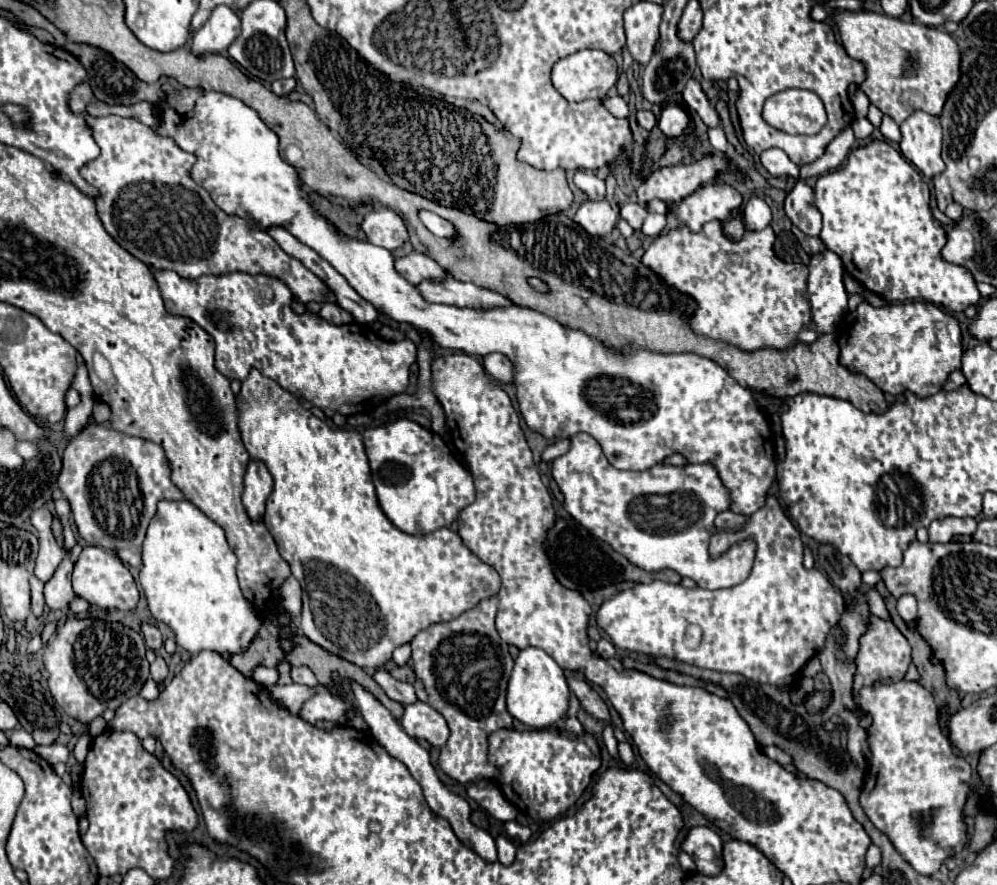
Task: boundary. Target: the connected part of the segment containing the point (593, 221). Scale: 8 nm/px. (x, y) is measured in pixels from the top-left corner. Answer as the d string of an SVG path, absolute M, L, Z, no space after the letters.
M612 171L606 177L605 183L608 187L604 200L600 200L600 202L586 200L578 208L578 212L574 216L574 222L584 226L584 230L588 230L588 234L608 236L619 220L619 214L611 206L613 194L617 186Z

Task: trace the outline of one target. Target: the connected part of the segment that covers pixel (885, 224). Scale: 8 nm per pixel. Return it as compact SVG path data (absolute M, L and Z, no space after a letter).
M872 140L870 144L850 152L846 166L820 176L814 188L814 202L824 222L820 232L822 242L828 250L840 256L844 270L870 292L888 302L922 298L950 312L964 312L968 306L978 304L980 292L972 274L966 268L954 266L940 256L940 250L946 244L946 232L944 226L930 214L928 184L922 180L918 170L888 142Z

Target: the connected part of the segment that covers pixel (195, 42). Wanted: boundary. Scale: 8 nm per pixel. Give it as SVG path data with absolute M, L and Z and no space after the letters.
M218 6L206 24L194 32L192 38L192 54L198 58L206 54L220 54L224 52L240 34L240 18L228 8Z

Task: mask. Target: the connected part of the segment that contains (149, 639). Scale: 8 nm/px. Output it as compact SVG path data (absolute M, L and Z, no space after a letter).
M142 624L142 634L146 638L146 646L152 648L152 650L158 650L162 648L162 634L156 626L148 626L148 624Z

